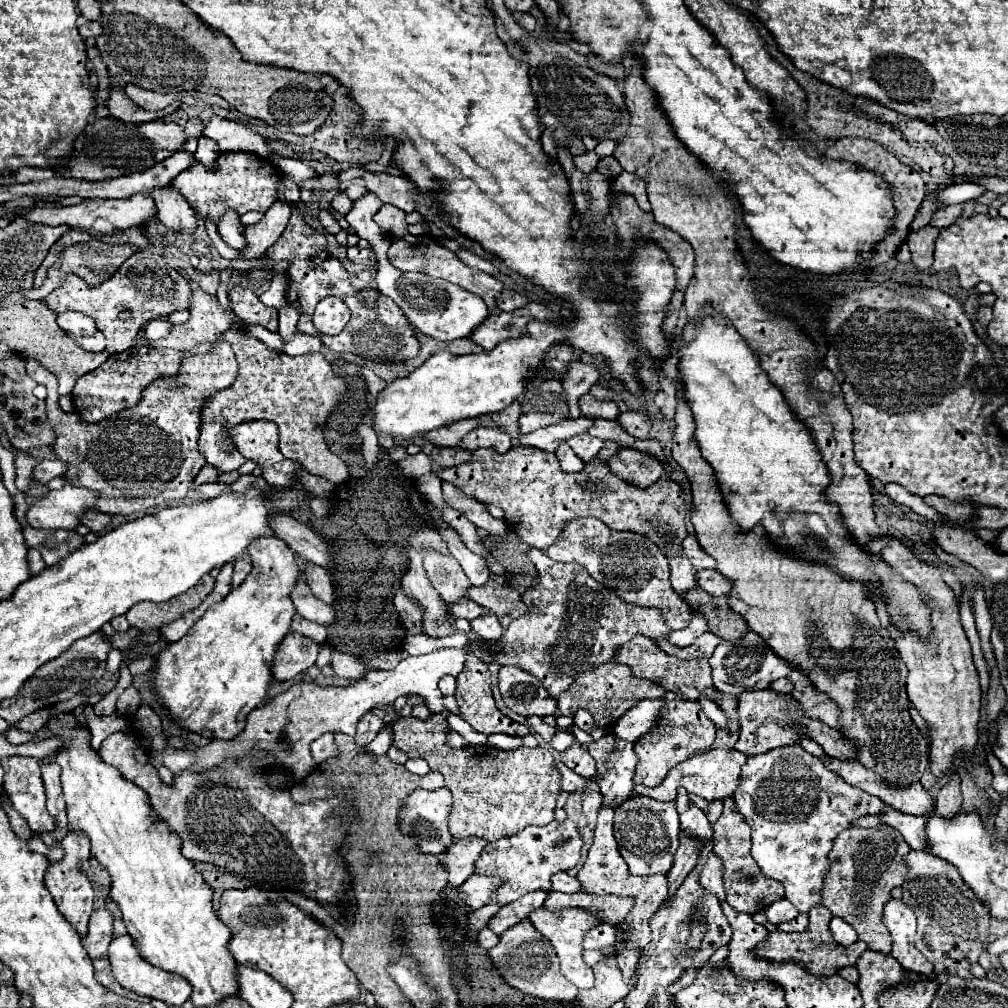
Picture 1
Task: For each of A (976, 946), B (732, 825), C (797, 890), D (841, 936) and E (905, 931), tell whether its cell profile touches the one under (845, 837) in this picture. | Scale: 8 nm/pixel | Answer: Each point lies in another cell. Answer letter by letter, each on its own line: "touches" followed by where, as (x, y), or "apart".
A: touches (907, 866)
B: apart
C: touches (828, 861)
D: touches (847, 924)
E: touches (886, 926)

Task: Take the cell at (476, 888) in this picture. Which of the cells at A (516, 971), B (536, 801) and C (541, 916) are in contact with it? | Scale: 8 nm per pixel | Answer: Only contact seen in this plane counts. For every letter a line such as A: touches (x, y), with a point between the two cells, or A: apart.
A: apart
B: apart
C: apart

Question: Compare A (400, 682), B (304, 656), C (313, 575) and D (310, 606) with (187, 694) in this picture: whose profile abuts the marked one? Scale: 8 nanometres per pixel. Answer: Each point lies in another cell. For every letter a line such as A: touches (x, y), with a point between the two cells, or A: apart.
A: touches (244, 723)
B: touches (275, 653)
C: touches (303, 570)
D: touches (291, 593)

